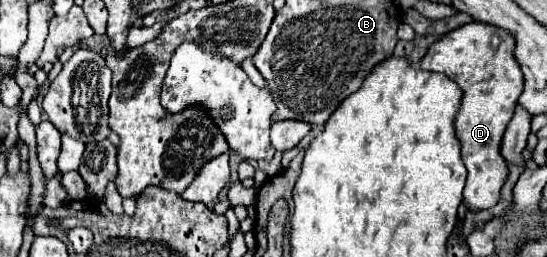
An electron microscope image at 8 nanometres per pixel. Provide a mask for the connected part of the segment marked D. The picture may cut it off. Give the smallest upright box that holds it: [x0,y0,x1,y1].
[420,22,524,212]

